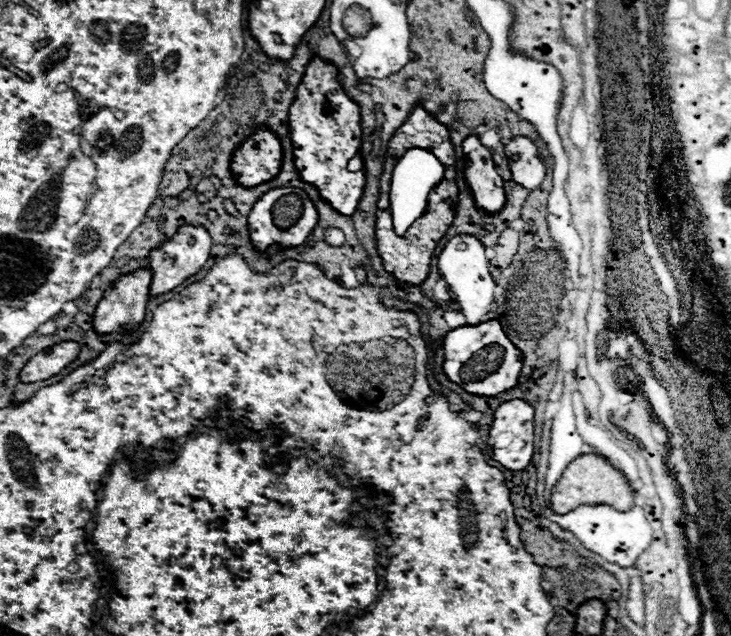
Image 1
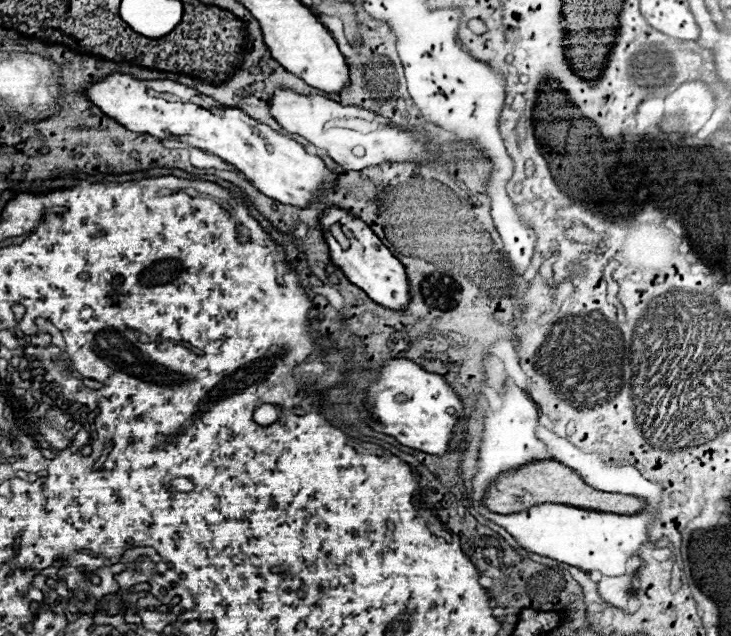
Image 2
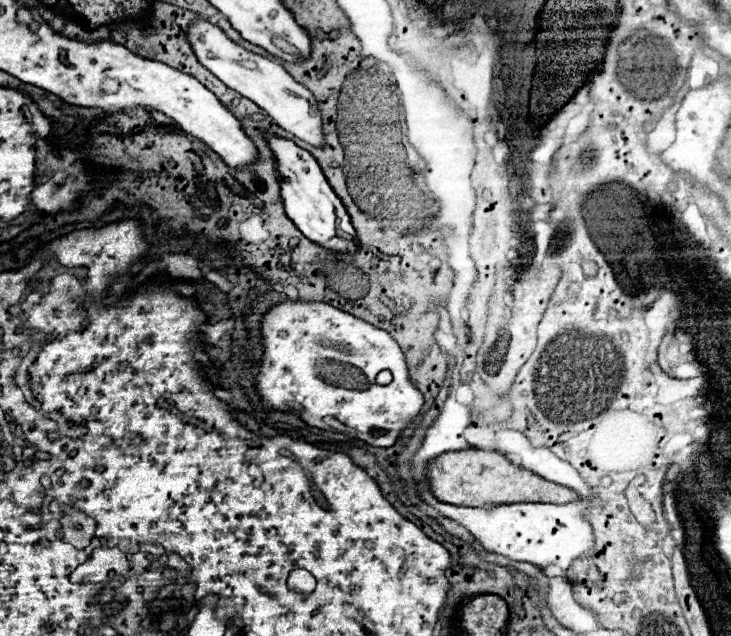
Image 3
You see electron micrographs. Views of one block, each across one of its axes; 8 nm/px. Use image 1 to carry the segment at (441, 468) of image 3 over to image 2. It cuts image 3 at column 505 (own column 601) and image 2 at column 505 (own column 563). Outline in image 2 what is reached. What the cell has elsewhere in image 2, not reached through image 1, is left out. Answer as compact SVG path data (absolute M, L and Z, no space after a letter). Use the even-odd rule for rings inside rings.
M544 460L536 464L528 464L520 470L506 472L500 476L486 492L484 506L488 506L492 512L500 514L512 514L512 512L522 512L538 504L570 504L570 506L582 506L582 508L594 508L602 512L614 512L614 514L640 514L646 508L646 500L638 496L624 496L624 494L610 494L610 492L600 492L596 488L590 488L572 468L554 462L554 460Z

